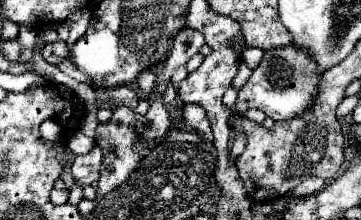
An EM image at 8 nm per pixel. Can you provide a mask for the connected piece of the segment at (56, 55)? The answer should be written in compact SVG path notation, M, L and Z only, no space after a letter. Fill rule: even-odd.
M63 40L47 42L47 44L43 46L43 56L45 56L45 60L47 60L49 64L57 64L57 62L61 62L63 58L69 58L69 50L67 50L67 46L65 46Z

